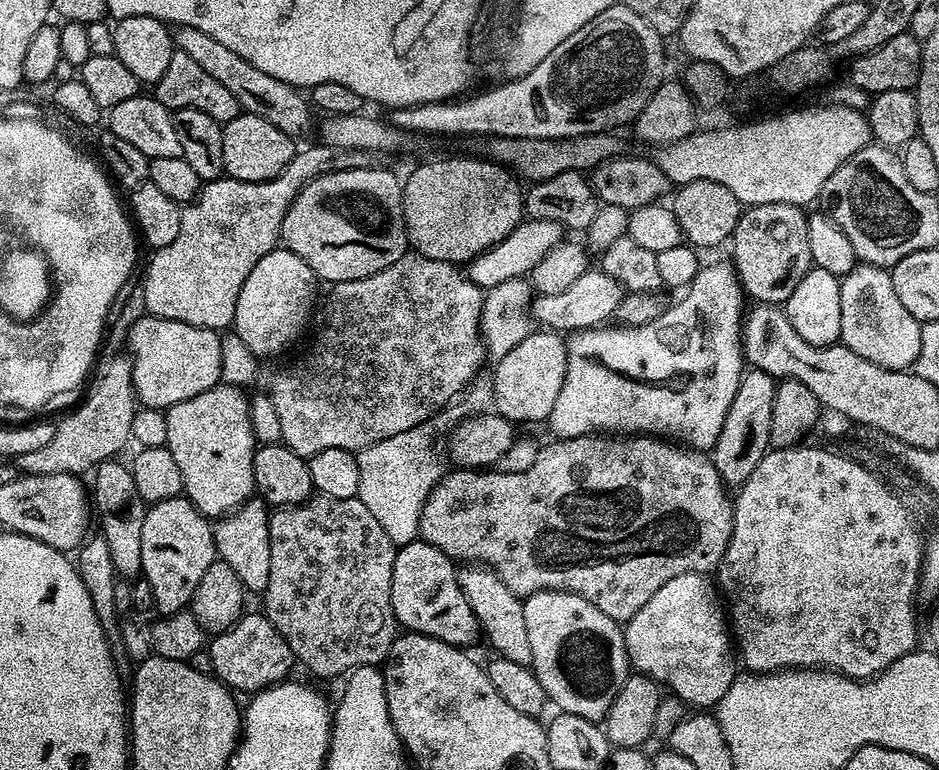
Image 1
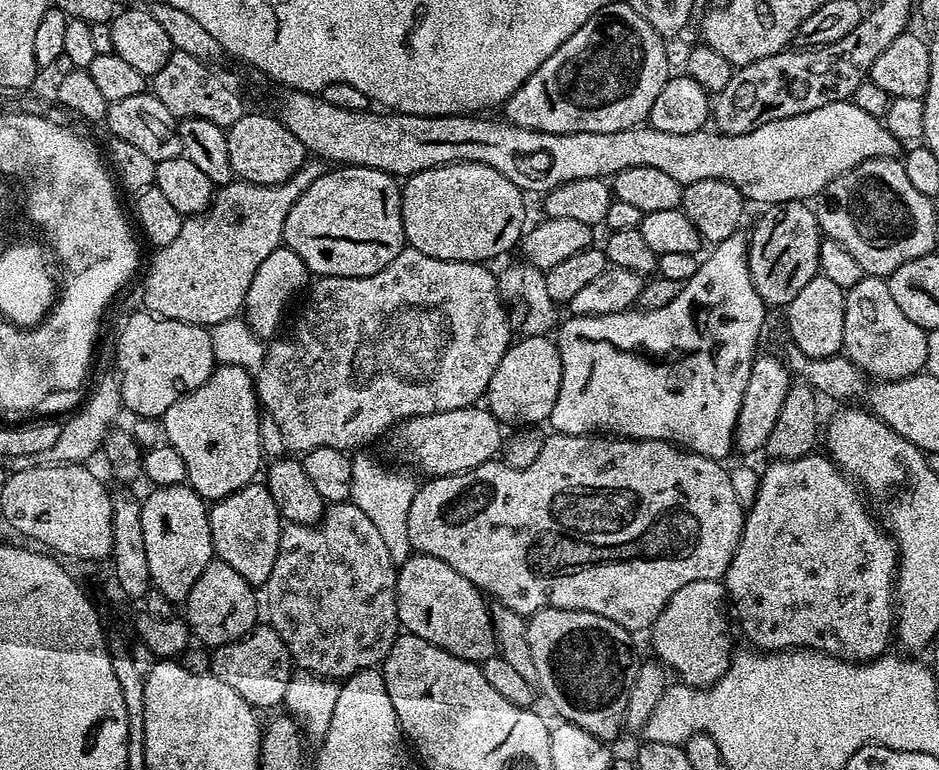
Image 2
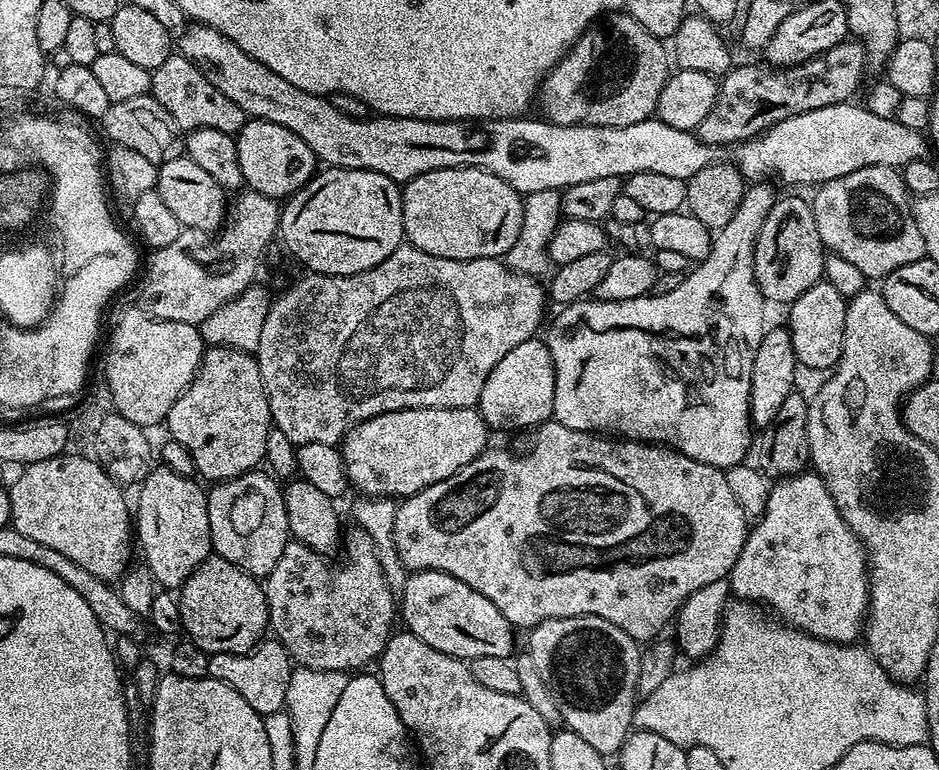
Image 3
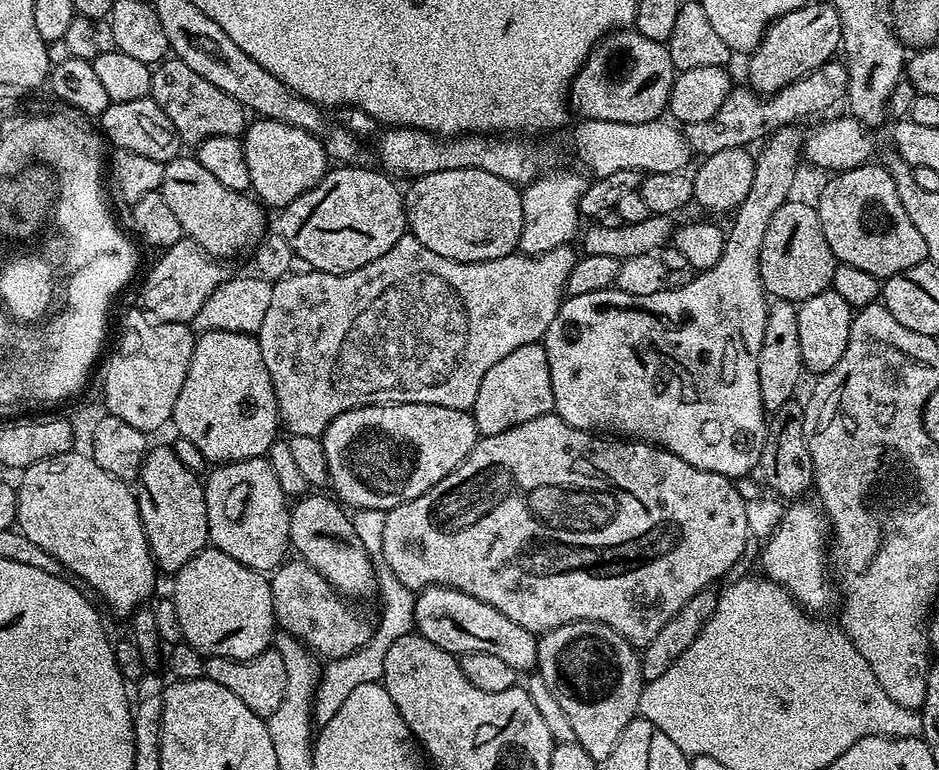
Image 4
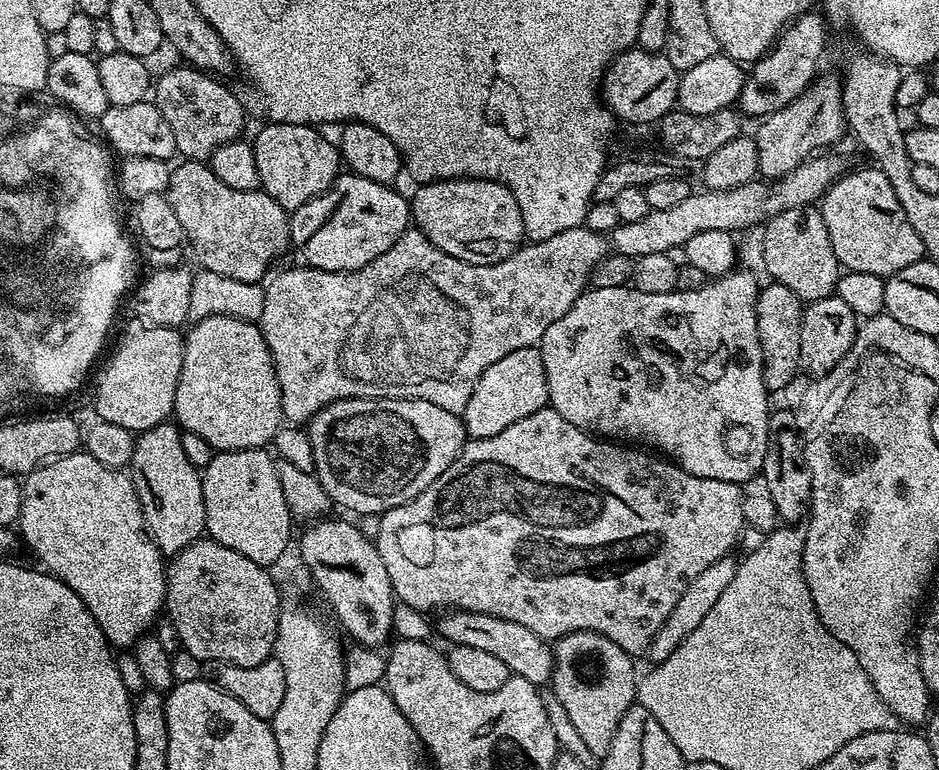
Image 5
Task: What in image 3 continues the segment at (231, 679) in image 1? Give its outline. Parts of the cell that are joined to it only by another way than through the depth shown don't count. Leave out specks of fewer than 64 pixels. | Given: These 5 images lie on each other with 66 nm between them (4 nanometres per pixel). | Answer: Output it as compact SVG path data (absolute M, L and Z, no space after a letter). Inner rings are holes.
M275 638L261 639L260 643L250 652L238 654L209 655L208 676L218 682L226 682L230 690L238 690L242 698L263 717L281 711L287 702L287 687L294 669L294 661Z

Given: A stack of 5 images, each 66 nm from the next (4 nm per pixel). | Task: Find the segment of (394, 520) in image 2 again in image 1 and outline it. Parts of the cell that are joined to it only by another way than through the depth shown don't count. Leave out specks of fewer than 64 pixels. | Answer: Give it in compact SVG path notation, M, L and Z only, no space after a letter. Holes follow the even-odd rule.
M431 423L421 424L356 453L358 499L378 518L390 542L397 546L417 539L422 506L442 477L439 462L432 460L432 427Z

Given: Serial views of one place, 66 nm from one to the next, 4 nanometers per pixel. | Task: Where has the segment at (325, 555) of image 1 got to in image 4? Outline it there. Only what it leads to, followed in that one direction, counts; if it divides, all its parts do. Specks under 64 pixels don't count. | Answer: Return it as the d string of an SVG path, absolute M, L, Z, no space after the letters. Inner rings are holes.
M285 559L271 573L270 583L277 625L317 657L325 656L323 659L328 662L340 659L369 640L370 624L368 628L367 622L348 605L351 603L330 587L326 578L322 578L322 574L318 574L318 570L311 568L305 560Z

